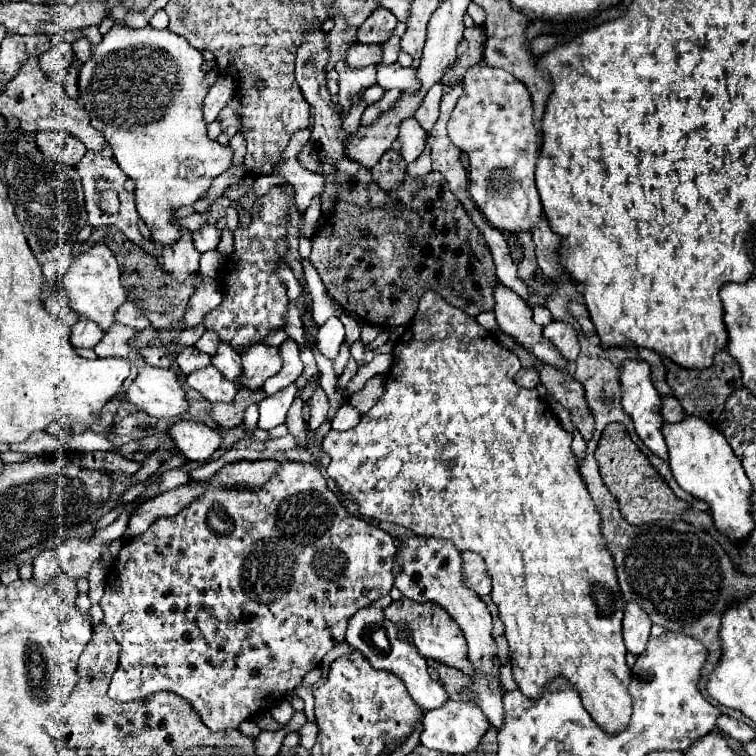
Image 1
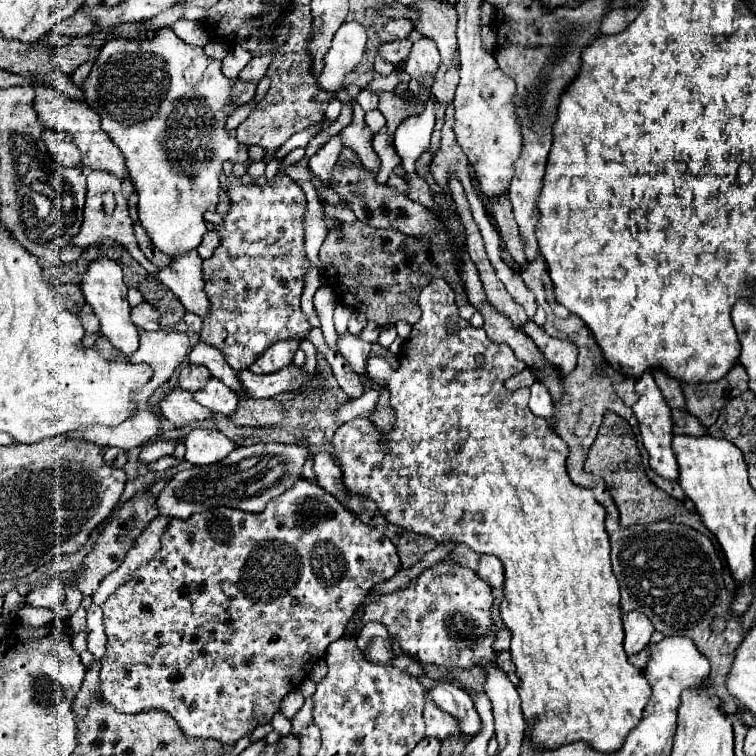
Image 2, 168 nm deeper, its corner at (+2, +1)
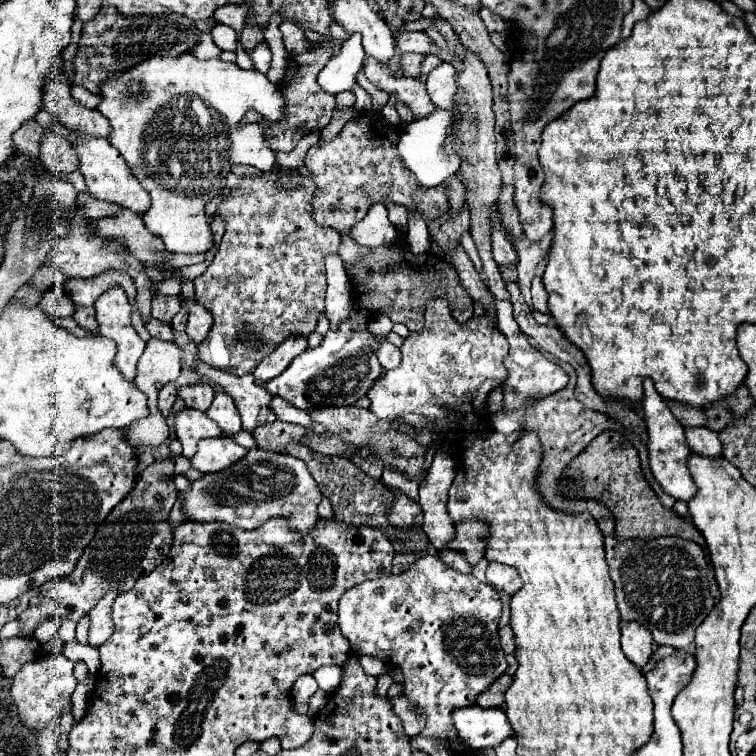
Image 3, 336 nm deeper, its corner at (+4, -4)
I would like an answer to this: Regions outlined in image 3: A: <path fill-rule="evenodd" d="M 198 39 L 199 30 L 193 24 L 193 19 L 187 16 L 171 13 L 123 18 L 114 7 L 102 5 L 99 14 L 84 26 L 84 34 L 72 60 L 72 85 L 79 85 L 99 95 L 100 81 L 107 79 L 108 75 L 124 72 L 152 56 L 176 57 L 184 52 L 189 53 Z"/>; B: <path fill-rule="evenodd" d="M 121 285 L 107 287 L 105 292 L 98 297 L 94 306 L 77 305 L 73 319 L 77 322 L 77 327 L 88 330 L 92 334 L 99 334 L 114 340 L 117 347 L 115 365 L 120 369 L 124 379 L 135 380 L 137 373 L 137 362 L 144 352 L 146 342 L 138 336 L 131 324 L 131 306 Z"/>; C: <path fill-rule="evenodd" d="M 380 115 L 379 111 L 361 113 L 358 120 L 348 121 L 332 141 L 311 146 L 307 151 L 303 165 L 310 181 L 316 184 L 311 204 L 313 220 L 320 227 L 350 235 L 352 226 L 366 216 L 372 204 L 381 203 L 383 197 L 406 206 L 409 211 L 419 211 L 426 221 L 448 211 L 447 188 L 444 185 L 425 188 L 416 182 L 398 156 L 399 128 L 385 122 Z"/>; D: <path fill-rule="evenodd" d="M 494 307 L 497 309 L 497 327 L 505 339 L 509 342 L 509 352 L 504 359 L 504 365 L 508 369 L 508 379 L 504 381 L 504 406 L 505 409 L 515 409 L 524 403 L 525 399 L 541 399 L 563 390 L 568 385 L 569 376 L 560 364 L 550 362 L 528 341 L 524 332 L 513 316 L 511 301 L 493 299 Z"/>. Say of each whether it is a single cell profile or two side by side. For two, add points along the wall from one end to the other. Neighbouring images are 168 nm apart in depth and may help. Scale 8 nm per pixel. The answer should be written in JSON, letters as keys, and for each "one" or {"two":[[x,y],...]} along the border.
{"A":"one","B":{"two":[[93,306],[97,322],[97,333]]},"C":"one","D":"one"}

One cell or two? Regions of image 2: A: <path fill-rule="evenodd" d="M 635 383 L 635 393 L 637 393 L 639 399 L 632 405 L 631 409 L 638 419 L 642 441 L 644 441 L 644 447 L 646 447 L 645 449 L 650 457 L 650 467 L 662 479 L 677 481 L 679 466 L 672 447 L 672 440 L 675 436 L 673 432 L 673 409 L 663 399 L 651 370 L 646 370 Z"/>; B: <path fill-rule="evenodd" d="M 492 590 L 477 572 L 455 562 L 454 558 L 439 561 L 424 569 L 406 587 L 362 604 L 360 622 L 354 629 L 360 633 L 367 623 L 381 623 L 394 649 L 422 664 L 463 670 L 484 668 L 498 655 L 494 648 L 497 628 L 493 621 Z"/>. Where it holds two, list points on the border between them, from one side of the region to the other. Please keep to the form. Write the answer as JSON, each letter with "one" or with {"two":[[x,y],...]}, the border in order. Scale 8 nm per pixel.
{"A":"one","B":"one"}

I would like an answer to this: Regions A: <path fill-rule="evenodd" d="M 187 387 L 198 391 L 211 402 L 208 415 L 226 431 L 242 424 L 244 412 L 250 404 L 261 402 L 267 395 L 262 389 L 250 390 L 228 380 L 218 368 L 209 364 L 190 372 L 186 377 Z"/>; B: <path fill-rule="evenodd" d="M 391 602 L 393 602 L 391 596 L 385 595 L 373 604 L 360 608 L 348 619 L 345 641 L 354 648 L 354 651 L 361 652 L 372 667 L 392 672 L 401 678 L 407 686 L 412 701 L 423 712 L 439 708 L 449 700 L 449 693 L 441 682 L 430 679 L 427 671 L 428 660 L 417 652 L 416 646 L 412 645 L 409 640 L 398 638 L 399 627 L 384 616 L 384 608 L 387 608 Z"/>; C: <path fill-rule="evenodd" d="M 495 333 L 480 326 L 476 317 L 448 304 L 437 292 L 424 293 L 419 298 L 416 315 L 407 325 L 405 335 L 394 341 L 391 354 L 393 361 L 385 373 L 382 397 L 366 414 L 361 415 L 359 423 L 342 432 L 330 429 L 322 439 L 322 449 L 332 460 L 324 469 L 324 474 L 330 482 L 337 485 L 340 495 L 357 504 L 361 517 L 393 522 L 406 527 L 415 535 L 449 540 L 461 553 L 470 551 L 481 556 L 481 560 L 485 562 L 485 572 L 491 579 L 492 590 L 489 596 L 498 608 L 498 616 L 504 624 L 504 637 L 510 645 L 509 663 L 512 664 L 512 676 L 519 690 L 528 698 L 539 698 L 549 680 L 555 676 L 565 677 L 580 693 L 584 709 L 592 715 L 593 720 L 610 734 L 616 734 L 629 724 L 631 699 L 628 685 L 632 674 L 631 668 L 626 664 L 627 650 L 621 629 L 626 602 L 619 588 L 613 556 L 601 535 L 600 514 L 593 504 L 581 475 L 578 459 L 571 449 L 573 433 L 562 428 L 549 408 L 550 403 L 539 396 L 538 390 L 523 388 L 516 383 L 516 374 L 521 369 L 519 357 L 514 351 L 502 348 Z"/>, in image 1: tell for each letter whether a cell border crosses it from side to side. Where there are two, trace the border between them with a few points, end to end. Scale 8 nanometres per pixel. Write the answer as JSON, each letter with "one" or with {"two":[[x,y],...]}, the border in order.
{"A":{"two":[[239,387],[230,401],[213,401],[211,403]]},"B":"one","C":"one"}

